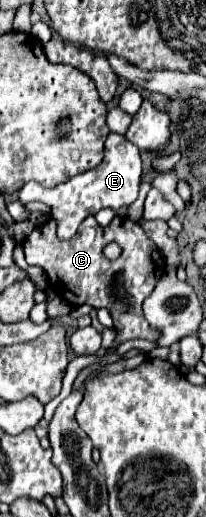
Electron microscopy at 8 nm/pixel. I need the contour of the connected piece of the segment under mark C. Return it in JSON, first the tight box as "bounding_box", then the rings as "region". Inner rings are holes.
{"bounding_box":[23,216,165,356],"region":[[[89,216],[81,224],[77,236],[73,236],[71,240],[59,240],[55,230],[55,220],[49,220],[47,224],[37,226],[31,236],[27,236],[27,240],[23,242],[27,264],[45,270],[47,280],[53,286],[51,290],[63,300],[67,300],[71,306],[87,304],[95,310],[107,308],[111,312],[117,338],[105,354],[111,356],[119,344],[133,338],[157,342],[157,336],[161,334],[149,326],[141,306],[143,300],[153,292],[159,278],[165,274],[165,262],[159,254],[159,248],[143,232],[143,228],[127,216],[115,216],[113,222],[107,228],[103,228],[93,216]],[[111,242],[117,242],[121,246],[121,256],[117,260],[109,260],[103,254],[103,248]]]}

